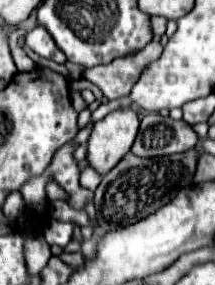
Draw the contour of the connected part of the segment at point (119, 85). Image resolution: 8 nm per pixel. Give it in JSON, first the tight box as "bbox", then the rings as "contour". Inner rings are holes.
{"bbox":[81,41,161,99],"contour":[[[151,41],[145,49],[135,55],[127,55],[91,69],[81,69],[81,77],[97,85],[107,99],[119,99],[131,93],[131,87],[139,81],[141,73],[151,61],[161,57],[161,51],[161,43]]]}

